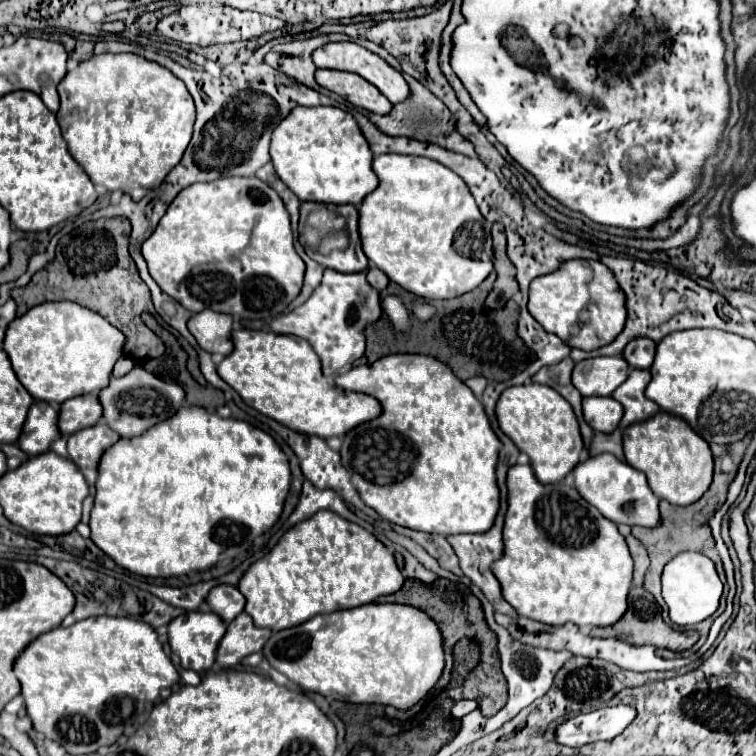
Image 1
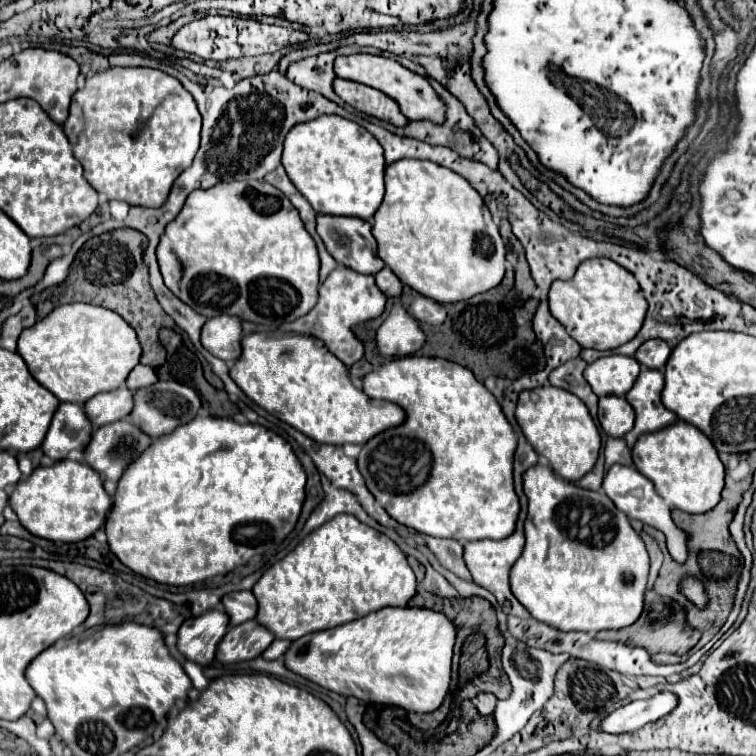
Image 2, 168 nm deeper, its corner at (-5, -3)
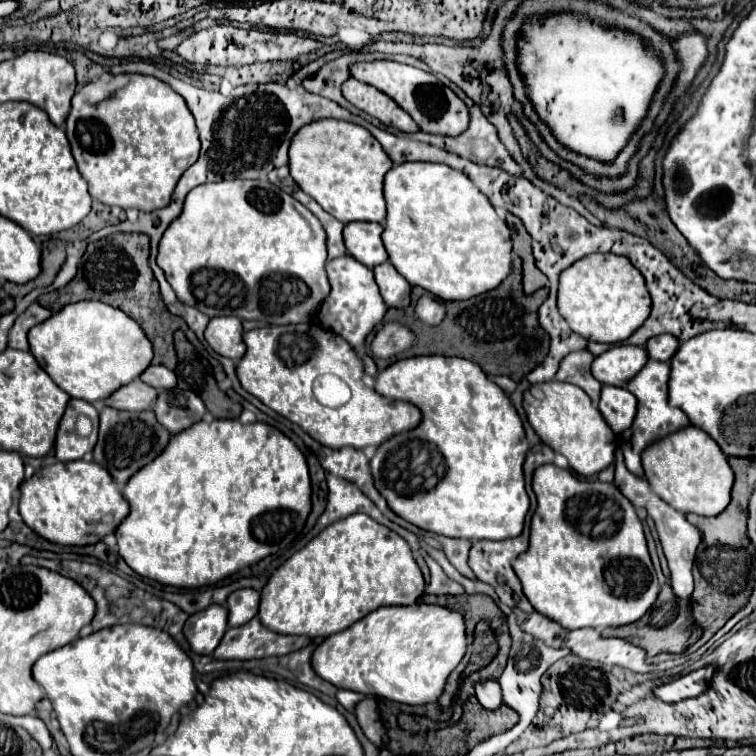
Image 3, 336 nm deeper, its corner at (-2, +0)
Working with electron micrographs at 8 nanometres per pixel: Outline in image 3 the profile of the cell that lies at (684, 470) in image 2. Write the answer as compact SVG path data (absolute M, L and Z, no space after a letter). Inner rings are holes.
M687 425L673 435L667 435L659 441L653 441L645 447L643 471L651 489L673 509L681 513L695 513L713 517L719 515L731 501L733 471L727 463L727 457L715 445L715 441L695 425Z

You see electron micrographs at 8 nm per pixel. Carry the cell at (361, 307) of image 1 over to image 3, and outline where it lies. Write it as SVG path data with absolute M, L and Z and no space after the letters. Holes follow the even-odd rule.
M343 255L339 259L333 259L327 263L327 277L329 277L331 293L321 303L319 311L313 317L313 323L341 335L345 341L349 341L351 347L357 349L357 353L361 353L361 349L365 345L365 337L383 319L383 315L387 311L387 305L373 279L373 271L369 267L365 267L363 263L355 261L353 257Z

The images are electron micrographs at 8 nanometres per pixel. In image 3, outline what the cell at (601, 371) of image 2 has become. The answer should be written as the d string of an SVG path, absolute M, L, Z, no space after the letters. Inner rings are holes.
M617 345L593 359L591 373L603 385L627 387L647 363L647 351L633 345Z

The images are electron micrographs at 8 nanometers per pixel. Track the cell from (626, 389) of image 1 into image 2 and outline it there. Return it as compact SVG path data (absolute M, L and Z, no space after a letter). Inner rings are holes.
M642 368L632 390L626 394L626 400L632 404L632 408L636 412L636 424L624 436L628 448L632 448L636 444L638 436L662 430L678 420L678 416L662 404L662 400L660 400L662 388L664 388L662 370Z

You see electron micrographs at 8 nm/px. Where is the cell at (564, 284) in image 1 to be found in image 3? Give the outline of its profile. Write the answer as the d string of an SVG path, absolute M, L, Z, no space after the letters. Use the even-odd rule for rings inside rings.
M593 253L575 261L561 273L557 309L569 327L587 341L593 339L597 343L619 343L639 329L649 317L651 297L643 275L627 257Z

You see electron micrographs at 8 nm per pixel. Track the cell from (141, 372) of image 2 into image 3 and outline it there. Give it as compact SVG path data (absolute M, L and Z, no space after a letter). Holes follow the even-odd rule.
M155 365L147 367L147 369L139 375L139 379L141 379L143 383L155 387L155 389L171 389L171 387L177 385L175 373L173 373L171 369L167 369L167 367L161 367L161 365L159 365L159 367L155 367Z

